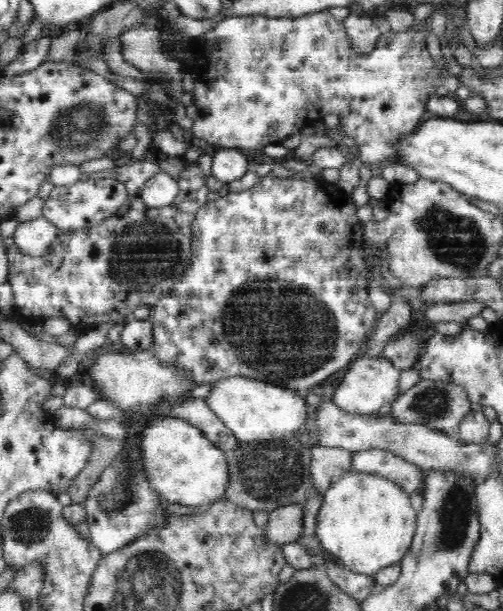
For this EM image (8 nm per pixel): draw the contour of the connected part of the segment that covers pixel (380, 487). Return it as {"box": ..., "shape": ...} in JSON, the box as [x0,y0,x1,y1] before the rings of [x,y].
{"box":[313,474,418,578],"shape":[[[344,474],[337,484],[333,484],[322,496],[321,506],[313,528],[314,542],[321,553],[329,556],[329,562],[345,574],[355,574],[374,578],[387,567],[393,567],[404,559],[412,545],[418,519],[408,495],[389,480],[379,480],[377,476]]]}

